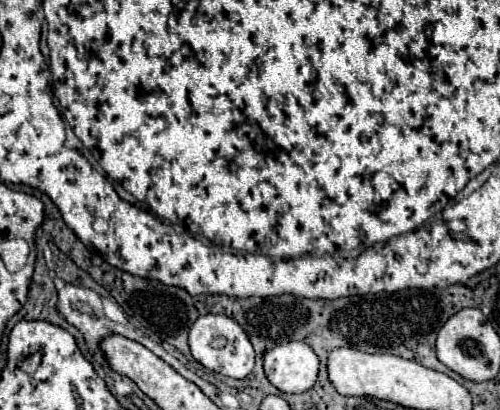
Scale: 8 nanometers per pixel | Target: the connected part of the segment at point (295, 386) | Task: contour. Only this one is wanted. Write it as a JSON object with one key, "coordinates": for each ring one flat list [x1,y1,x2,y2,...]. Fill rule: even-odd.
{"coordinates":[[304,342,278,344,264,354,264,372,280,392,302,394,318,378,318,356]]}

